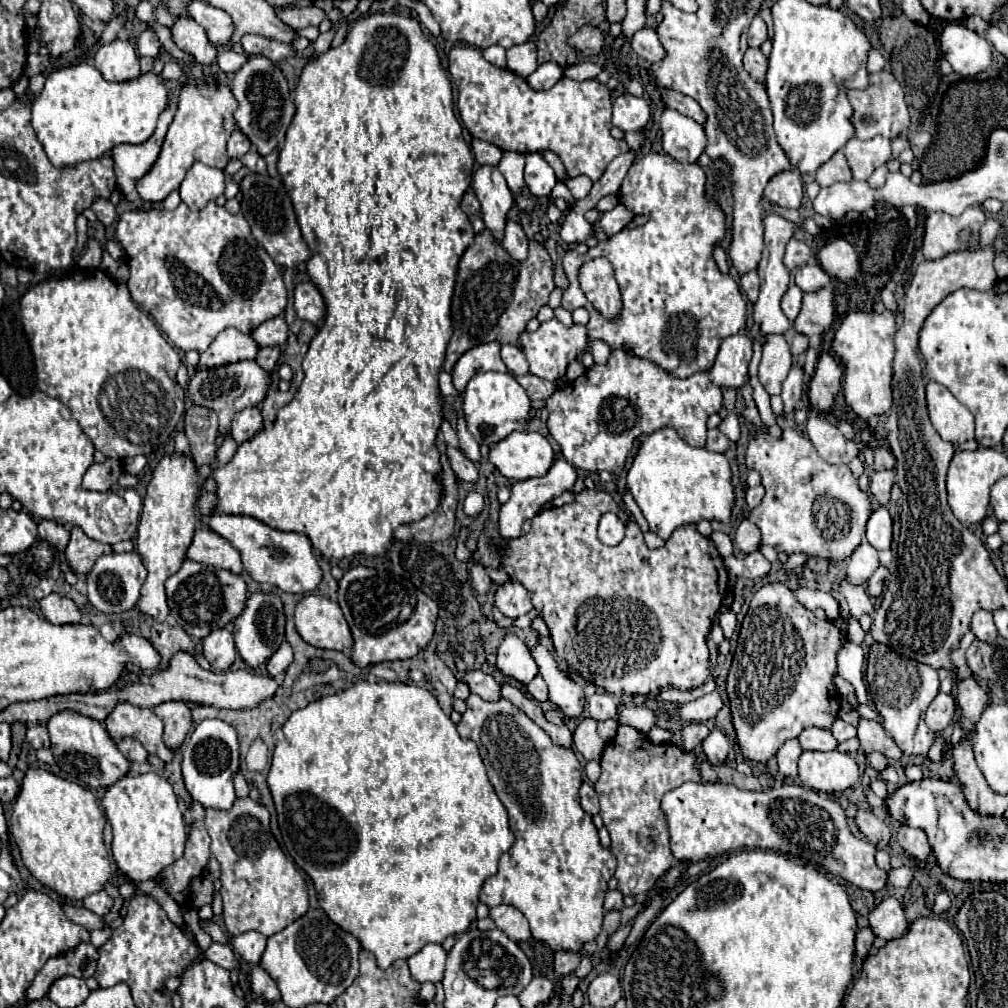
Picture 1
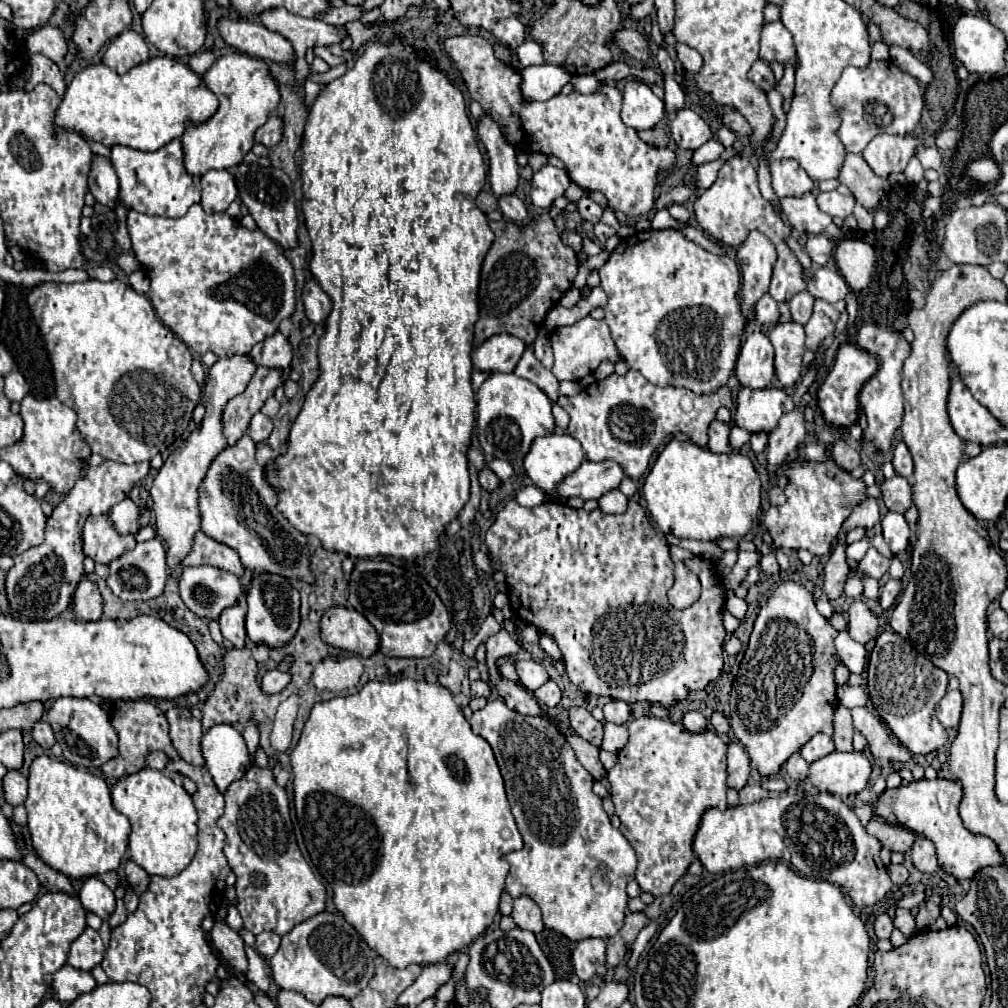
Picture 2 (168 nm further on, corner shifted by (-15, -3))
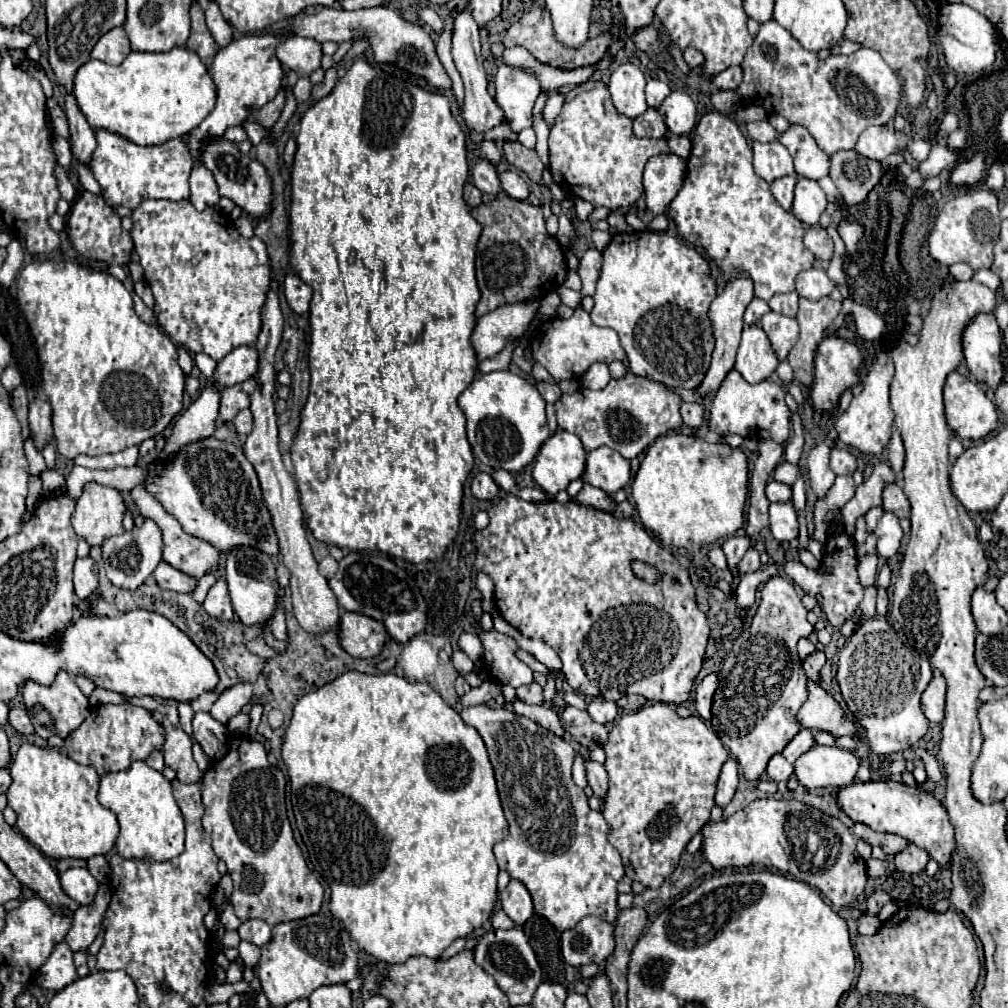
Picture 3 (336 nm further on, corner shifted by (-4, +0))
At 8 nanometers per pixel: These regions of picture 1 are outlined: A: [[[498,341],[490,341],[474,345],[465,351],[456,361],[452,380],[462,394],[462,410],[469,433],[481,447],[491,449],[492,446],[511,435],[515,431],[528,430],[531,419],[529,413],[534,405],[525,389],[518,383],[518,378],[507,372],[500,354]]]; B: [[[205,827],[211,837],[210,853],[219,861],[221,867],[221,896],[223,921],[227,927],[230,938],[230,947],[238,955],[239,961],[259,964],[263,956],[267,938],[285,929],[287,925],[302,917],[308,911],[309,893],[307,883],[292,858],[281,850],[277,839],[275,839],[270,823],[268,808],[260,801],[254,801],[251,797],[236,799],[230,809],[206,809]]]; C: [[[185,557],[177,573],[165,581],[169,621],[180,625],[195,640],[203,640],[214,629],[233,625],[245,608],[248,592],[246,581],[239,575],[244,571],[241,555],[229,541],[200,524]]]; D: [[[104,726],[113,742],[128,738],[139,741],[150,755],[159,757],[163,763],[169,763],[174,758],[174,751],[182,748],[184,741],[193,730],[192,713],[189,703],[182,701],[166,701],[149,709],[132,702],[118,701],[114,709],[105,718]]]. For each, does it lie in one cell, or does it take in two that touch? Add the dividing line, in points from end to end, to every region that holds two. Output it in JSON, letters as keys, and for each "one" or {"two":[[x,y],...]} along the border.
{"A":{"two":[[506,372],[496,370],[477,372],[466,383],[463,394]]},"B":{"two":[[232,937],[251,929],[258,930],[267,937]]},"C":{"two":[[186,560],[194,560],[197,563],[225,568],[238,574]]},"D":{"two":[[153,710],[152,712],[163,724],[162,740],[173,752]]}}

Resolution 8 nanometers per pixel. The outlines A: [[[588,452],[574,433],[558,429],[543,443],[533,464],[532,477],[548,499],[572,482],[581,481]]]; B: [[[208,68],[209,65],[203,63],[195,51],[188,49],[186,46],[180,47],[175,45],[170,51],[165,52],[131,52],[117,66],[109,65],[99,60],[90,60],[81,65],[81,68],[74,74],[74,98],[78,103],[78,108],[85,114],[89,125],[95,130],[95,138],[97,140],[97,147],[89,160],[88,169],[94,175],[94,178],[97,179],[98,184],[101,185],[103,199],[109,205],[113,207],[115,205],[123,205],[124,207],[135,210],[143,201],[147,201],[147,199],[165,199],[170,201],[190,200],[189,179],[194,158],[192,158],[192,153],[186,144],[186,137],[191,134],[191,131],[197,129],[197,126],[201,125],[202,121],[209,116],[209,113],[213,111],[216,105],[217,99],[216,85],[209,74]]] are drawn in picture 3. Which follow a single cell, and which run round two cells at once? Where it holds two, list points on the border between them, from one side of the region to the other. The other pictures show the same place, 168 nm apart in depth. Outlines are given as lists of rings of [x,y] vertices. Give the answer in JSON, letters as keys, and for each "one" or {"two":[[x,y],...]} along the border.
{"A":"one","B":{"two":[[95,130],[106,128],[144,145],[160,144],[174,136],[185,137]]}}

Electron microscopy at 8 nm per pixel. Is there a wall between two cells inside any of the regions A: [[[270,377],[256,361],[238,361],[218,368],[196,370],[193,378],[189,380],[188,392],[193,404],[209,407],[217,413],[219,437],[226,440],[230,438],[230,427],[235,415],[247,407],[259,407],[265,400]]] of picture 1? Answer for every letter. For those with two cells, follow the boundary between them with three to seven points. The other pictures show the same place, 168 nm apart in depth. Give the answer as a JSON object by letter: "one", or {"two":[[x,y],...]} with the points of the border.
{"A":"one"}

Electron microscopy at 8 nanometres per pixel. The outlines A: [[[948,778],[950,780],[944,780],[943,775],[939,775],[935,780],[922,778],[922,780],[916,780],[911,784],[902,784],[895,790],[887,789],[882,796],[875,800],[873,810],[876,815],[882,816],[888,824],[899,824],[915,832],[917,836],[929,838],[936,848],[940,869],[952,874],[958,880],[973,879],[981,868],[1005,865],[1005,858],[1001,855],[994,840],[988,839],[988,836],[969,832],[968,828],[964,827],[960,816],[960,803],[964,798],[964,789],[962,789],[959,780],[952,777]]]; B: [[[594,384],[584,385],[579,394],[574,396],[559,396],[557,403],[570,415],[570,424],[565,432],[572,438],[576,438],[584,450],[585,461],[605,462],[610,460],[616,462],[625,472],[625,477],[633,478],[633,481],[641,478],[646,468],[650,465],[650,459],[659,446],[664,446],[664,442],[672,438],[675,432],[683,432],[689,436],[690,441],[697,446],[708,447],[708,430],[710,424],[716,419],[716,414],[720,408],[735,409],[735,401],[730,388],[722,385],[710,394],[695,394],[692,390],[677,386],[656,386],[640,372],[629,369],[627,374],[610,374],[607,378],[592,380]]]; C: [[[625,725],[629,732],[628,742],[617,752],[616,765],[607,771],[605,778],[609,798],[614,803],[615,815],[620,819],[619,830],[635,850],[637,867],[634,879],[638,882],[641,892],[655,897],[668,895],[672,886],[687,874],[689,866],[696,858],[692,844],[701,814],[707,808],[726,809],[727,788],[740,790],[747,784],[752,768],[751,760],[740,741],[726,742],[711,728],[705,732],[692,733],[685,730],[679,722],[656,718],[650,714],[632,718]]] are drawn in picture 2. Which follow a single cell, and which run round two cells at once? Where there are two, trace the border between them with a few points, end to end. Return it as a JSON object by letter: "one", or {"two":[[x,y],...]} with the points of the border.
{"A":"one","B":"one","C":{"two":[[727,742],[725,758],[726,782],[728,786]]}}

